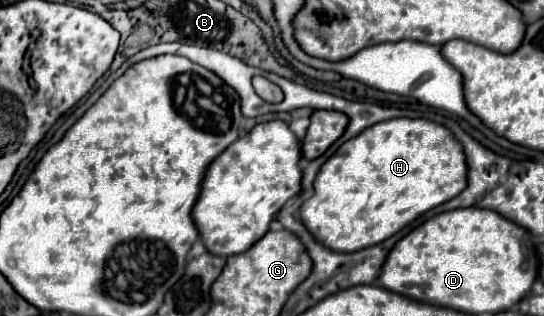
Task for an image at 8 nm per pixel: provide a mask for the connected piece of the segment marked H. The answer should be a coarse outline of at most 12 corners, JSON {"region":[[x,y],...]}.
{"region":[[425,118],[343,144],[299,208],[357,252],[463,190],[463,150]]}

